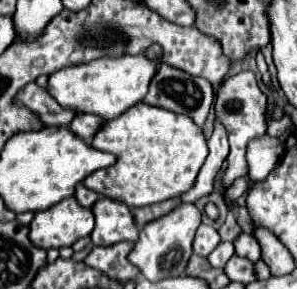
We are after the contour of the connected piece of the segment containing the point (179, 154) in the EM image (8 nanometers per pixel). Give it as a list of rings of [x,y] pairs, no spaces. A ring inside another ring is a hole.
[[[145,101],[133,105],[129,111],[125,111],[125,115],[119,115],[117,119],[103,123],[101,131],[97,131],[97,135],[91,139],[91,147],[115,155],[117,161],[109,169],[99,169],[93,175],[85,177],[83,185],[97,191],[103,197],[111,197],[129,207],[153,205],[169,197],[177,197],[183,191],[189,191],[195,185],[195,177],[209,153],[203,131],[187,115],[177,115],[161,107],[147,105]]]

